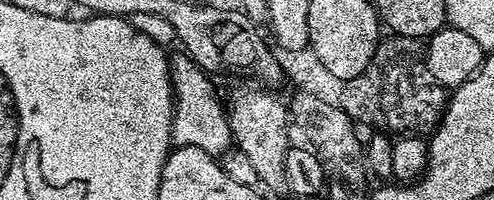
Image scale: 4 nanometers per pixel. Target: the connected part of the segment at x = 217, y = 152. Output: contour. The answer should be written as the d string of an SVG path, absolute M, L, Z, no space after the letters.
M188 55L173 56L173 144L179 148L195 146L211 157L221 158L233 144L226 105L217 97L217 88L209 81L210 73L200 68Z

